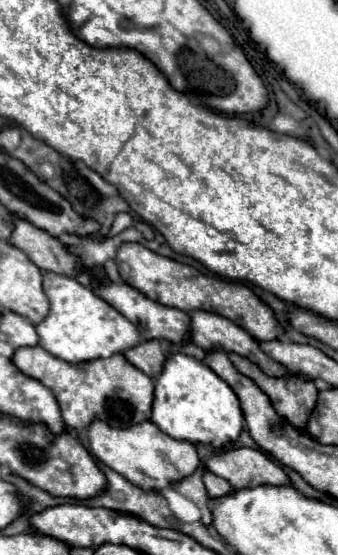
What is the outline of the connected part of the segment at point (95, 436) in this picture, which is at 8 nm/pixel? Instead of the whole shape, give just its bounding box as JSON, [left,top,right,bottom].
[88,419,198,489]

